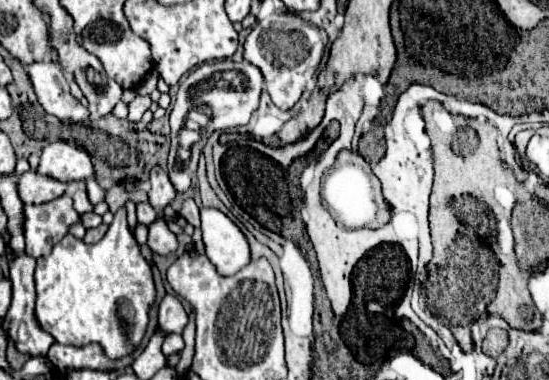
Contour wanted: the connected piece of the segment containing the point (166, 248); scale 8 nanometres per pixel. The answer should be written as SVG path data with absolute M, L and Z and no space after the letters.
M163 219L149 225L149 249L157 255L169 255L177 249L177 237L167 229L167 223Z

